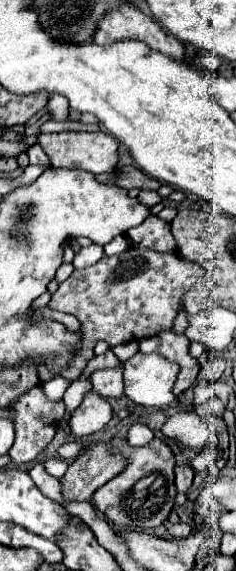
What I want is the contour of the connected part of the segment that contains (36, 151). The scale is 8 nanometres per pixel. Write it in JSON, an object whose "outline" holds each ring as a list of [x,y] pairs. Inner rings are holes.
{"outline":[[[35,143],[35,145],[31,145],[29,149],[27,149],[27,155],[29,155],[29,161],[35,165],[35,163],[41,163],[41,165],[49,165],[49,159],[47,159],[47,155],[45,155],[45,151],[41,149],[41,145],[39,143]]]}

